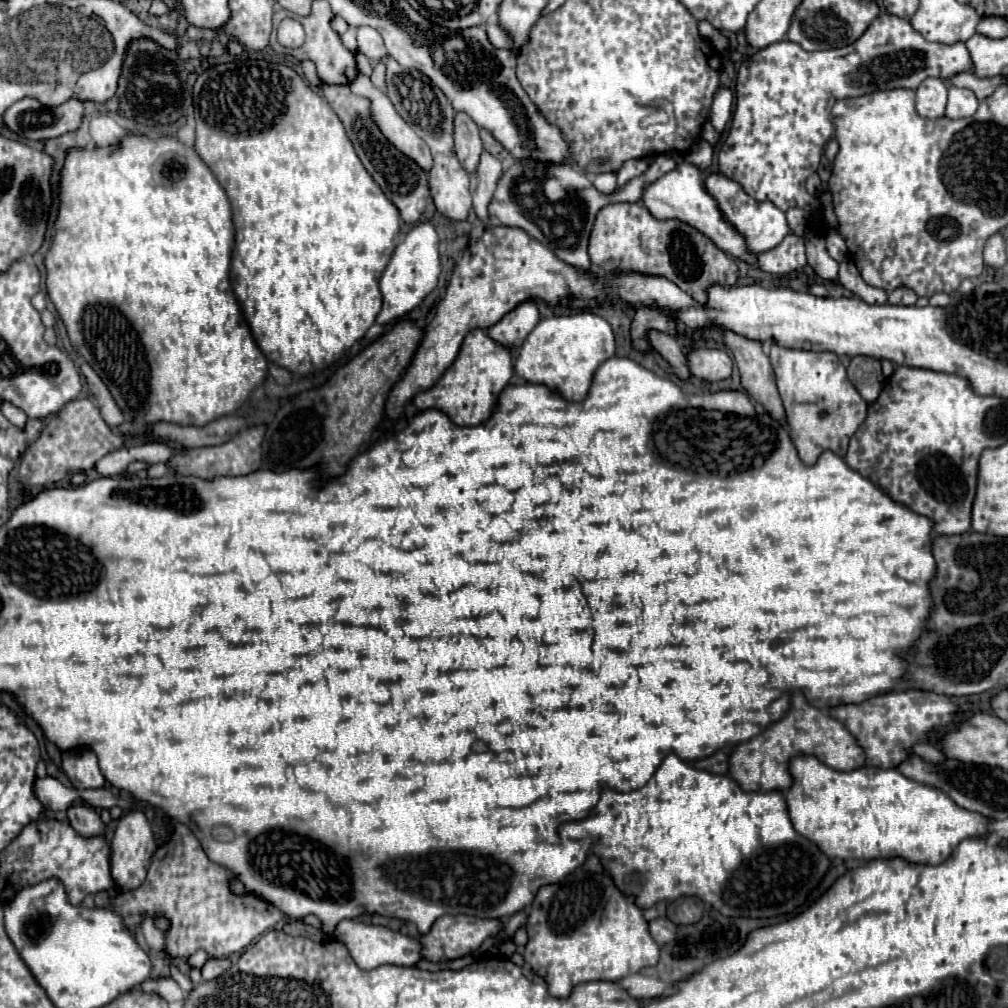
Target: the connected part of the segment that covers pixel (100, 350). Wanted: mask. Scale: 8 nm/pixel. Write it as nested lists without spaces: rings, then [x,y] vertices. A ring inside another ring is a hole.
[[[128,134],[120,140],[118,146],[68,150],[64,158],[64,168],[60,172],[60,206],[54,222],[54,240],[44,258],[46,290],[66,326],[72,348],[80,356],[84,356],[84,360],[98,372],[98,376],[110,388],[114,400],[126,414],[126,422],[136,420],[142,430],[146,430],[144,426],[152,426],[154,422],[160,420],[176,422],[184,426],[188,424],[204,426],[206,422],[216,420],[218,416],[234,412],[242,404],[242,400],[248,398],[250,390],[264,380],[268,362],[252,340],[252,332],[242,316],[242,310],[238,306],[238,300],[232,292],[228,278],[232,244],[234,244],[234,226],[232,226],[230,202],[226,192],[222,190],[210,168],[194,152],[194,148],[188,148],[178,138],[160,136],[154,140],[148,136]]]

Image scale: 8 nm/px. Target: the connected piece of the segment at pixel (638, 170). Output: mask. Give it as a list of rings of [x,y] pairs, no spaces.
[[[640,158],[640,160],[628,160],[628,162],[618,170],[618,174],[616,174],[616,178],[618,178],[618,188],[622,188],[628,180],[644,174],[646,170],[648,170],[646,160],[642,160],[642,158]]]

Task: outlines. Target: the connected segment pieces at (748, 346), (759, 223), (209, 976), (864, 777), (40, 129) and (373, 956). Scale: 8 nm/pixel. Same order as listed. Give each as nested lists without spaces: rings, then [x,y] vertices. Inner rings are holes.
[[[724,332],[724,342],[732,350],[738,362],[742,388],[756,402],[764,406],[764,410],[768,412],[768,416],[772,416],[772,420],[786,424],[786,414],[784,414],[780,394],[776,390],[774,372],[768,356],[762,352],[762,344],[748,340],[744,336],[738,336],[734,332]]]
[[[708,174],[704,178],[704,188],[718,202],[720,212],[724,212],[724,220],[728,220],[728,224],[732,224],[736,232],[744,236],[744,242],[748,244],[750,252],[756,252],[756,254],[766,252],[778,246],[784,240],[784,236],[790,234],[790,228],[786,224],[786,214],[782,210],[778,210],[772,202],[754,200],[744,192],[740,184],[736,184],[734,180],[728,180],[724,174]]]
[[[208,958],[204,962],[204,966],[200,968],[200,972],[202,972],[204,980],[214,980],[228,968],[230,968],[230,960],[228,958]]]
[[[794,756],[790,760],[788,772],[794,780],[792,788],[786,792],[788,816],[800,832],[800,836],[812,840],[828,858],[842,860],[888,860],[902,858],[910,864],[942,864],[960,840],[970,836],[986,834],[986,818],[956,806],[944,792],[924,786],[920,782],[904,778],[898,770],[882,768],[856,768],[852,772],[836,772],[826,764],[818,762],[814,756]]]
[[[24,98],[6,108],[4,124],[20,138],[48,140],[76,130],[82,122],[82,110],[84,104],[74,98],[50,110],[32,98]]]
[[[340,920],[340,924],[332,932],[334,940],[340,940],[352,960],[358,964],[362,970],[372,970],[382,964],[400,964],[400,966],[414,966],[420,960],[420,944],[412,936],[404,936],[400,932],[394,932],[384,926],[374,926],[374,924],[364,924],[360,920]]]

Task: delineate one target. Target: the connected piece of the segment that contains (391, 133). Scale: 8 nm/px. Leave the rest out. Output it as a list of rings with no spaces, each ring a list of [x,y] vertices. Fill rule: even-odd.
[[[358,74],[358,78],[350,84],[354,94],[366,96],[372,100],[372,118],[376,120],[378,128],[382,130],[382,134],[400,150],[404,152],[408,158],[412,158],[416,164],[420,164],[420,168],[424,168],[424,172],[428,172],[432,168],[432,156],[430,156],[430,148],[426,146],[426,142],[422,138],[416,136],[416,132],[400,118],[400,114],[394,110],[392,102],[386,98],[386,94],[382,94],[368,76]]]

